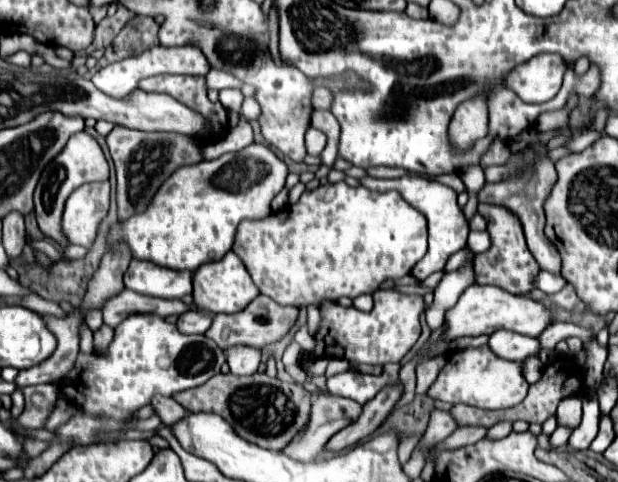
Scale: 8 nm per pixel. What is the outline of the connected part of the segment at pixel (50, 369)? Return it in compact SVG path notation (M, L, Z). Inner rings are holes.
M68 313L66 319L44 317L58 339L58 347L54 355L40 365L32 367L30 371L20 371L16 377L16 387L38 385L38 383L54 383L58 381L78 357L78 325L82 321L82 313Z

